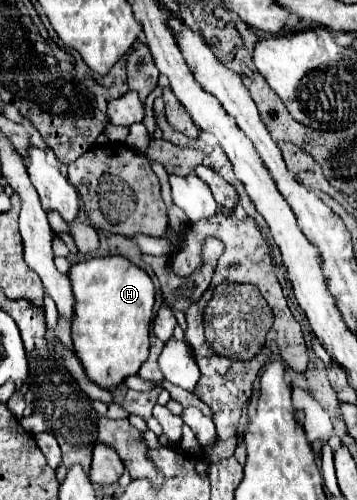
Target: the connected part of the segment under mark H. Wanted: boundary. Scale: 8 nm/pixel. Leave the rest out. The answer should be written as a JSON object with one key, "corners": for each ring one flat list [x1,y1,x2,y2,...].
{"corners":[[95,257,81,263,75,263,69,269,69,279,75,297,75,319,71,323,73,349,83,365,87,377,101,387,117,387,129,375,137,375,139,367,149,357,149,327,155,305,155,287,151,277,129,263,125,257]]}

